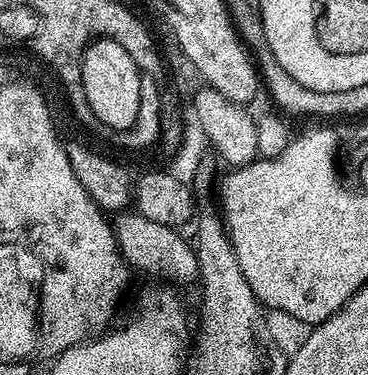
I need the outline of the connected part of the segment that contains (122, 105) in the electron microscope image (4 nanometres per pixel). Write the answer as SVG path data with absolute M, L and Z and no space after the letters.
M107 37L95 39L82 53L82 86L95 120L113 132L130 128L140 108L141 70L120 43Z

